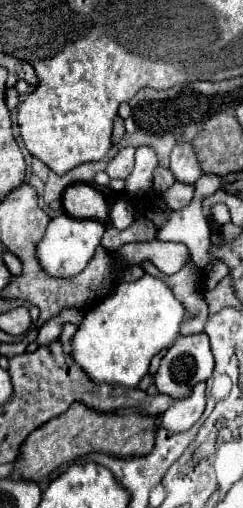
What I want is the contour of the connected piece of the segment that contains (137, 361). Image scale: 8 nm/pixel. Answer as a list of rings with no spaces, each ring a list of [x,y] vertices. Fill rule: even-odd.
[[[140,277],[138,281],[132,283],[122,283],[116,287],[116,291],[98,307],[88,311],[78,323],[78,331],[72,337],[72,359],[80,365],[80,369],[88,375],[88,379],[100,387],[100,385],[110,385],[110,387],[138,387],[140,379],[148,373],[150,361],[156,353],[172,345],[174,337],[178,335],[180,323],[184,321],[184,307],[176,297],[172,295],[172,289],[158,277]]]

